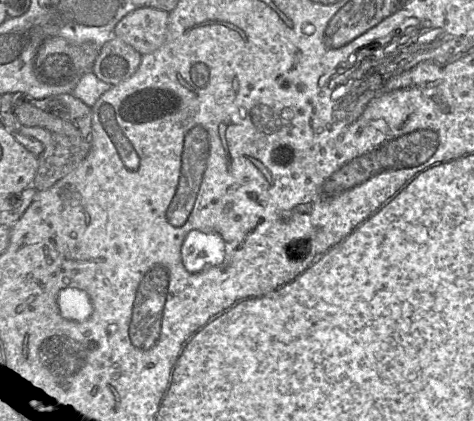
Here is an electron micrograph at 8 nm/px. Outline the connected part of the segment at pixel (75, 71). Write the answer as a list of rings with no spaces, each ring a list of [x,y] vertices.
[[[62,37],[49,38],[40,46],[33,59],[34,73],[40,82],[48,85],[77,83],[84,74],[92,71],[102,47],[94,42],[73,43]]]

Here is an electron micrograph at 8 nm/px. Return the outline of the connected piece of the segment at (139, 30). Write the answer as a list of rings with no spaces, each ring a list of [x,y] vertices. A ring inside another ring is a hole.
[[[149,6],[125,15],[115,26],[113,36],[132,46],[141,55],[160,48],[168,29],[169,13]]]

